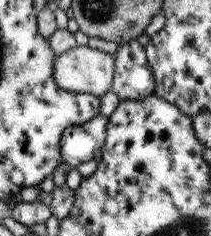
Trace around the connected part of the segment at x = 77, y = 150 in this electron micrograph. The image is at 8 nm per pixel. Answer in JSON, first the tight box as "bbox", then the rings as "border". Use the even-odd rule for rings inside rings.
{"bbox":[60,115,108,168],"border":[[[98,115],[86,123],[64,129],[60,140],[63,161],[77,168],[94,159],[94,153],[106,141],[108,120],[106,116]]]}

